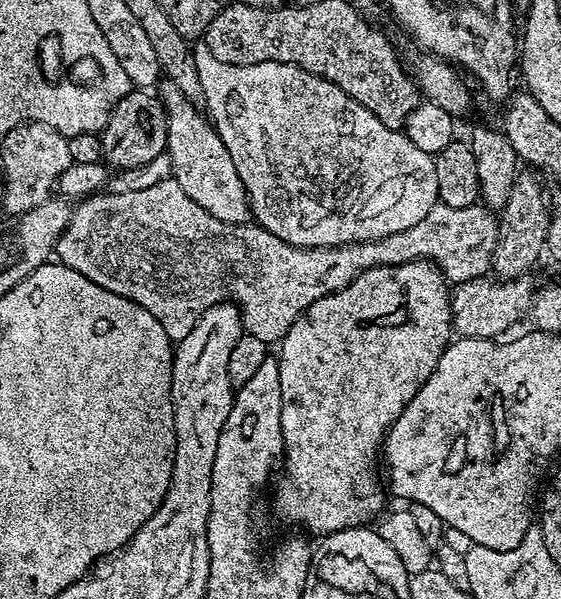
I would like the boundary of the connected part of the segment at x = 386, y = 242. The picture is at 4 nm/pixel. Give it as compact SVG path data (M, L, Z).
M171 178L164 182L156 182L156 186L148 186L148 190L132 190L128 194L112 194L103 191L101 194L86 197L71 211L70 224L58 239L56 256L61 264L84 274L84 278L96 282L96 286L104 286L104 290L112 290L112 294L120 294L124 298L144 306L144 310L148 310L148 314L152 314L152 318L156 318L156 322L160 322L160 326L164 326L164 334L168 334L171 342L188 338L188 334L192 334L192 326L196 326L196 322L200 322L204 310L229 301L236 305L239 312L242 313L242 327L245 335L255 336L263 340L266 345L274 346L288 334L288 330L296 322L296 318L304 310L308 310L308 306L312 306L320 298L348 286L357 276L364 274L364 270L372 270L376 266L396 266L413 260L428 260L440 269L451 285L463 284L466 280L487 275L491 271L492 254L498 245L498 222L499 217L481 203L472 206L448 206L439 202L432 206L432 210L428 210L428 214L424 214L424 218L420 218L420 222L416 222L416 226L408 226L408 230L388 234L379 240L365 240L359 244L341 244L335 248L297 248L276 238L276 234L264 230L257 223L229 224L220 222L220 218L212 218L212 214L208 214L208 210L204 210L204 206L196 206L196 202L192 202L192 198L188 198L188 194L184 194L184 190L180 190L177 182Z

